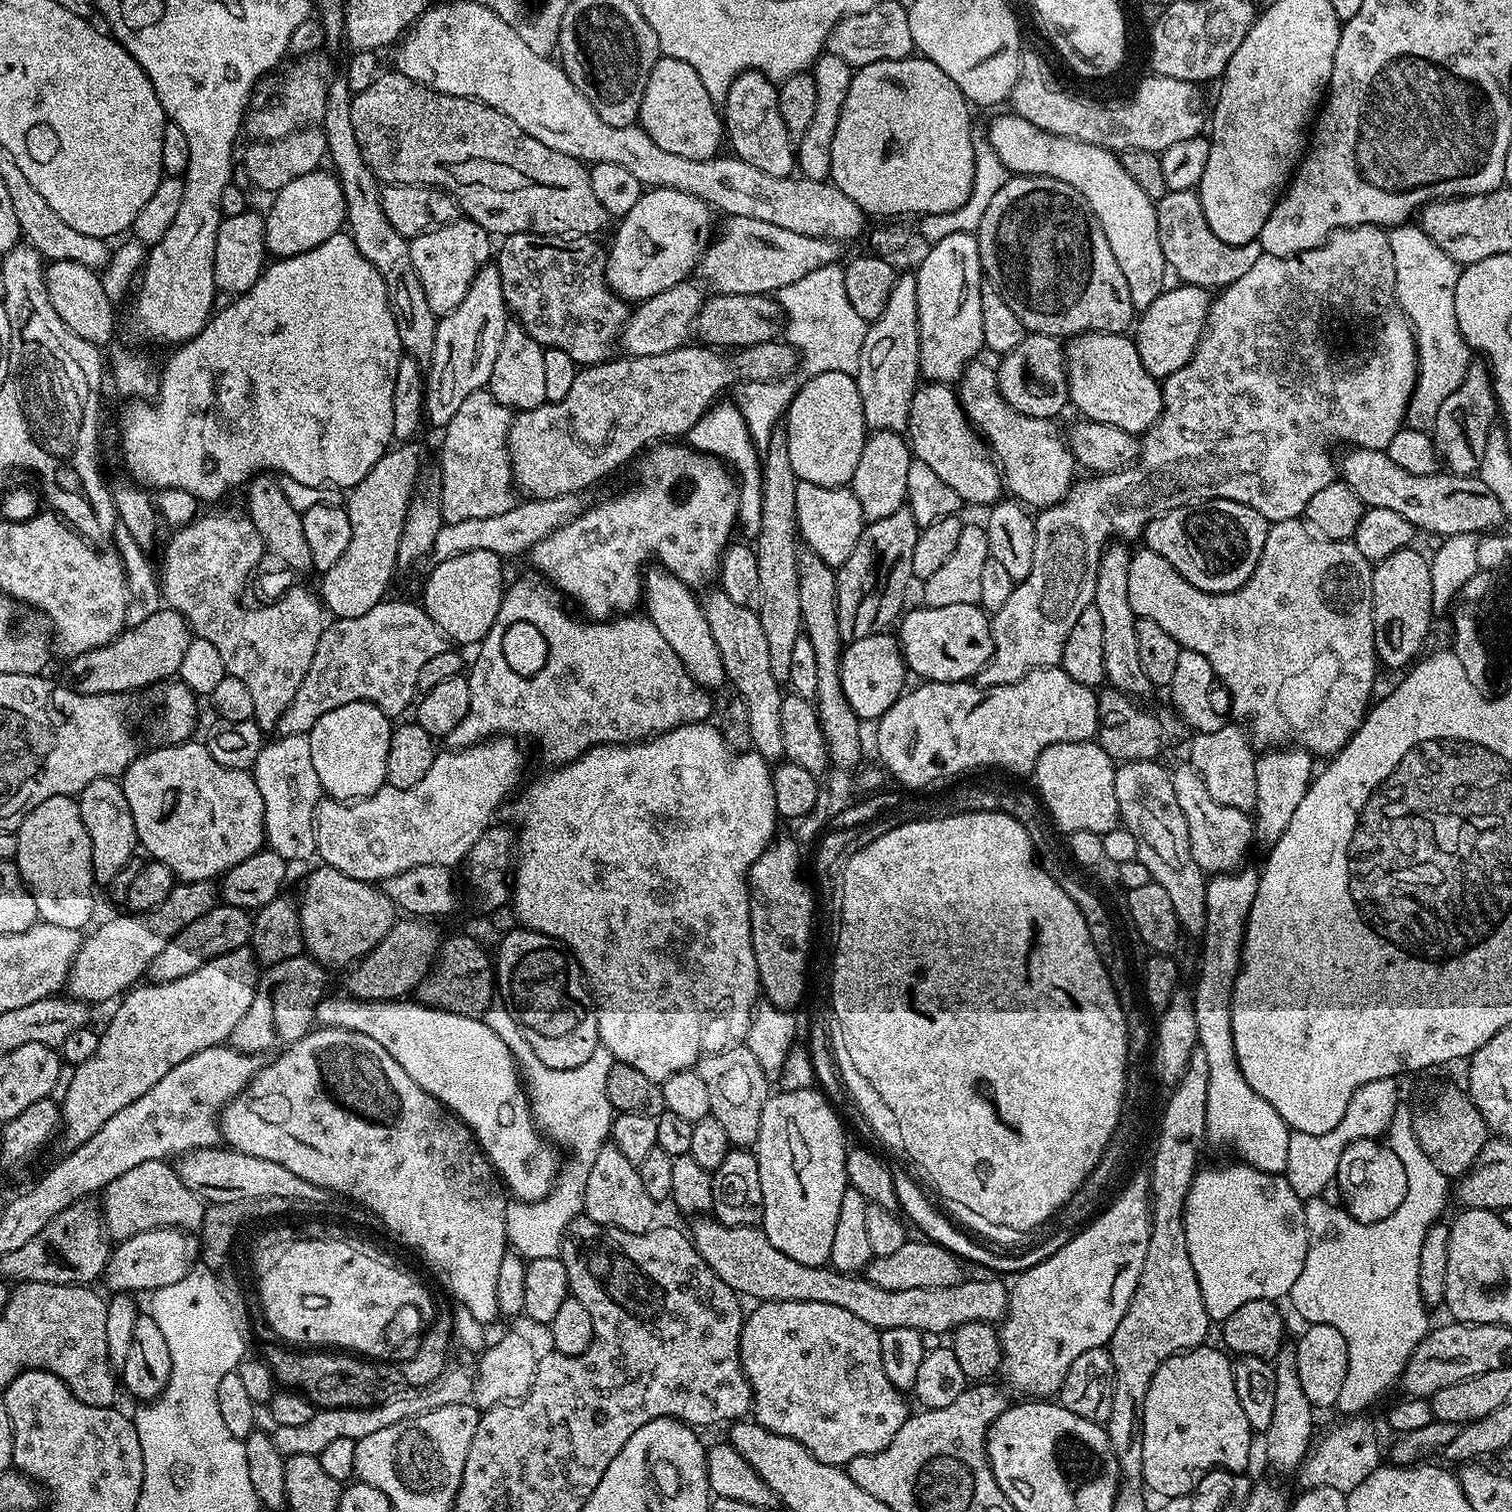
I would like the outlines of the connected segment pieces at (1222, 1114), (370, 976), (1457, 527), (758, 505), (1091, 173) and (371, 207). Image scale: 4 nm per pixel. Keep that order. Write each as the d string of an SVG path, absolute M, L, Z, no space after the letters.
M1254 867L1234 870L1230 873L1215 873L1207 881L1206 890L1206 924L1201 935L1202 954L1200 970L1195 990L1192 990L1192 1009L1195 1014L1197 1045L1206 1054L1209 1067L1207 1083L1205 1137L1209 1143L1232 1146L1243 1163L1255 1166L1256 1169L1272 1175L1285 1173L1288 1162L1288 1145L1291 1129L1280 1114L1253 1087L1246 1082L1241 1068L1237 1064L1233 1044L1232 1030L1232 992L1233 983L1242 963L1244 928L1248 922L1250 906L1257 894L1259 871Z
M424 918L397 919L373 951L347 969L347 991L357 1000L399 1000L415 993L437 959L442 943L442 936L428 924Z
M1352 448L1341 459L1338 464L1338 472L1342 477L1343 483L1354 490L1354 494L1368 508L1385 508L1395 510L1397 514L1402 514L1406 522L1410 522L1421 533L1432 533L1434 535L1449 537L1458 534L1488 534L1500 523L1505 523L1502 505L1493 491L1482 482L1479 475L1457 476L1447 470L1438 470L1434 474L1410 474L1410 470L1402 470L1402 466L1390 462L1387 451L1379 448Z
M717 402L709 408L686 437L687 443L696 451L705 453L721 462L725 462L737 475L739 498L738 532L745 541L754 542L758 538L758 530L762 530L762 458L746 430L746 422L735 403Z
M1015 114L996 116L986 132L986 139L1008 167L1009 173L1021 176L1049 176L1074 186L1084 195L1085 202L1098 218L1110 251L1118 261L1122 274L1126 274L1126 286L1130 286L1130 302L1133 309L1143 310L1158 298L1166 287L1166 265L1162 254L1162 242L1158 238L1158 214L1156 200L1148 196L1131 173L1124 168L1121 157L1097 144L1087 144L1066 136L1054 134L1026 122Z
M343 82L328 85L326 114L322 121L324 141L328 143L327 159L332 160L334 175L342 186L346 228L354 246L358 246L362 258L366 258L366 262L370 262L370 266L374 266L374 270L382 274L382 282L386 282L386 298L394 314L394 326L398 326L400 347L421 366L427 366L431 364L434 354L438 317L434 310L430 310L430 302L426 302L426 290L422 290L418 270L414 270L409 237L398 234L398 230L390 226L380 201L382 185L362 158L360 143L354 134L354 118L350 118L353 95Z

